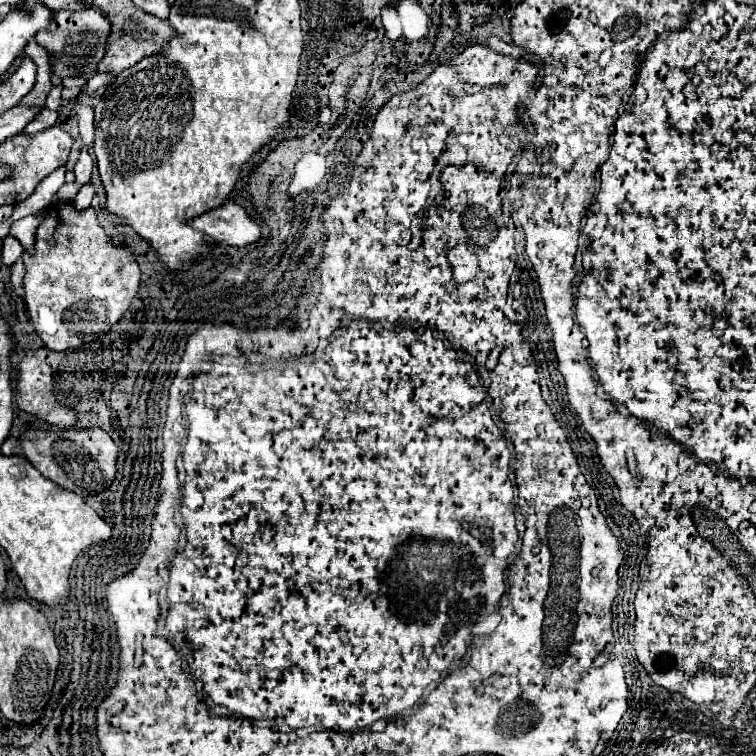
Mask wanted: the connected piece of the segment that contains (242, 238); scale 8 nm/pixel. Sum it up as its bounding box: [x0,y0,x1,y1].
[190,201,262,247]

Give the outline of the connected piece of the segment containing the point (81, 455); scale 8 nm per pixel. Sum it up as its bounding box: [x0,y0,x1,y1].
[22,429,120,497]

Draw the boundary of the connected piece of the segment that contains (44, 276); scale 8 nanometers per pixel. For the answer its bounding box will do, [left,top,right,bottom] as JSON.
[22,203,140,351]

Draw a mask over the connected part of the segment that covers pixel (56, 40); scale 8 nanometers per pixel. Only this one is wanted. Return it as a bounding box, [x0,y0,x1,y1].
[36,7,110,79]

